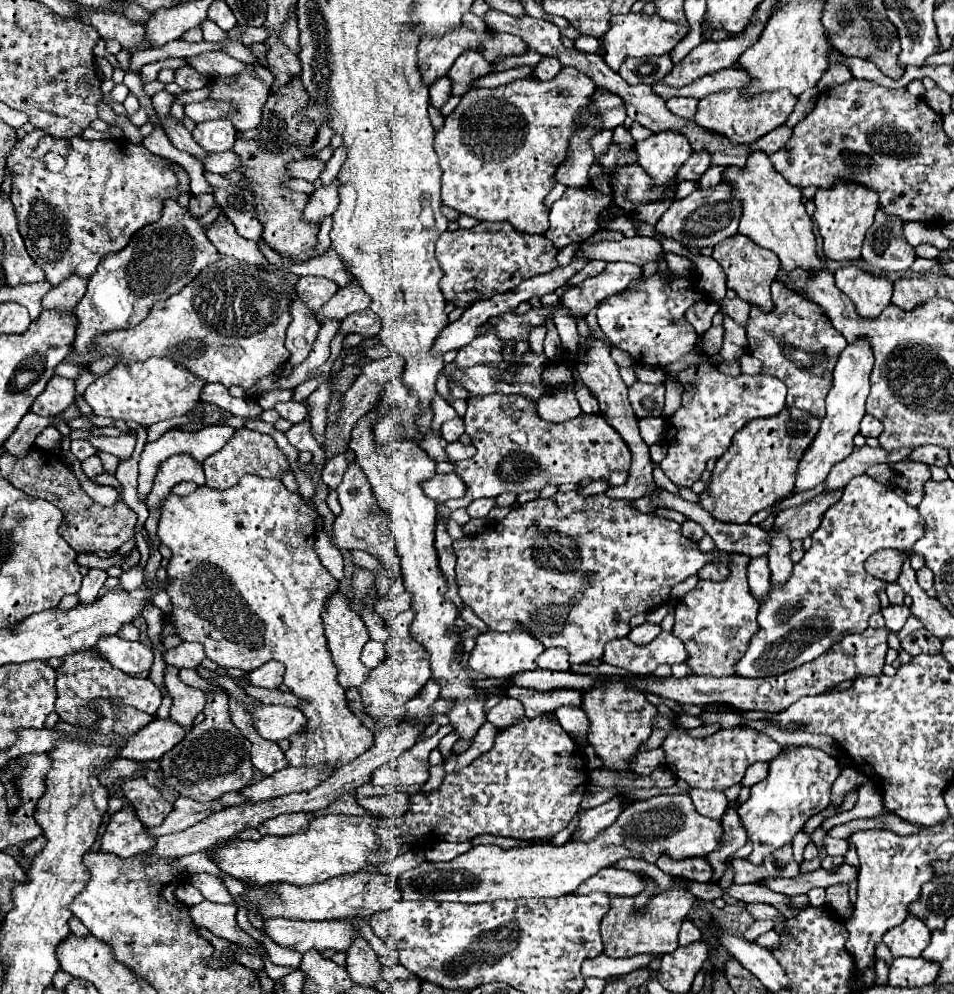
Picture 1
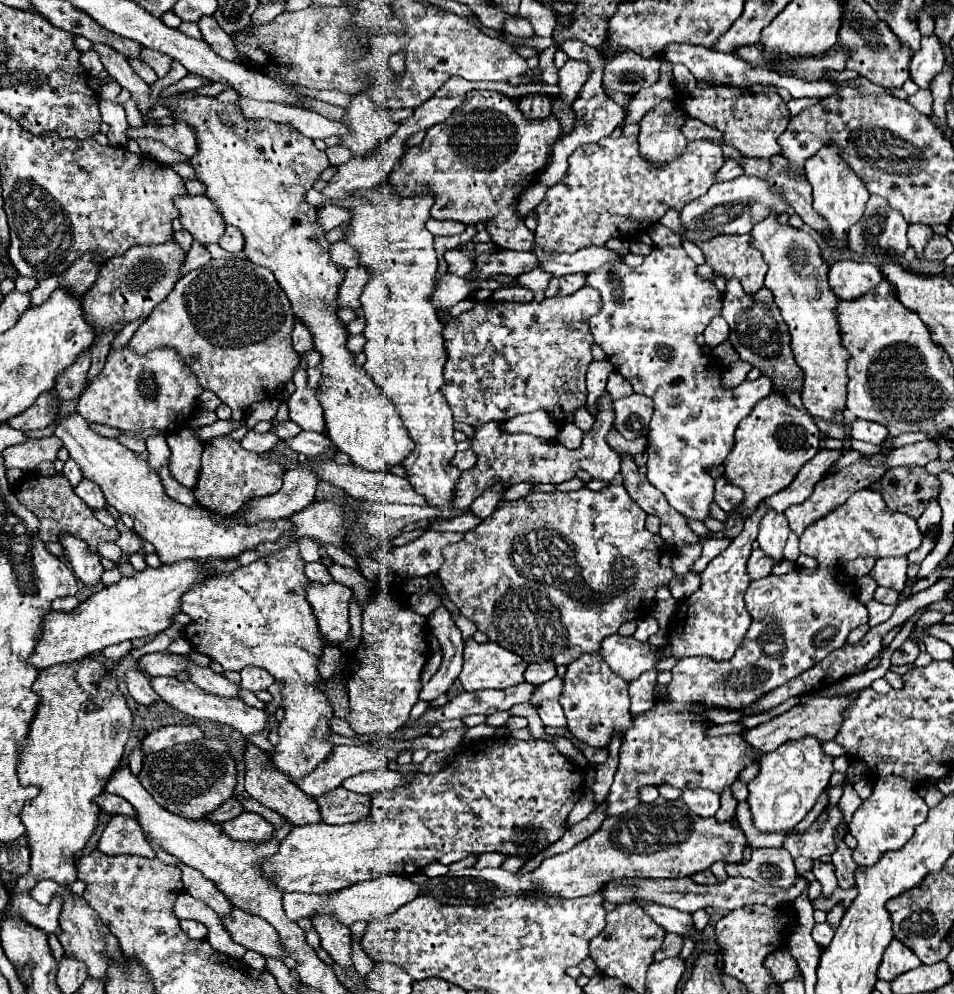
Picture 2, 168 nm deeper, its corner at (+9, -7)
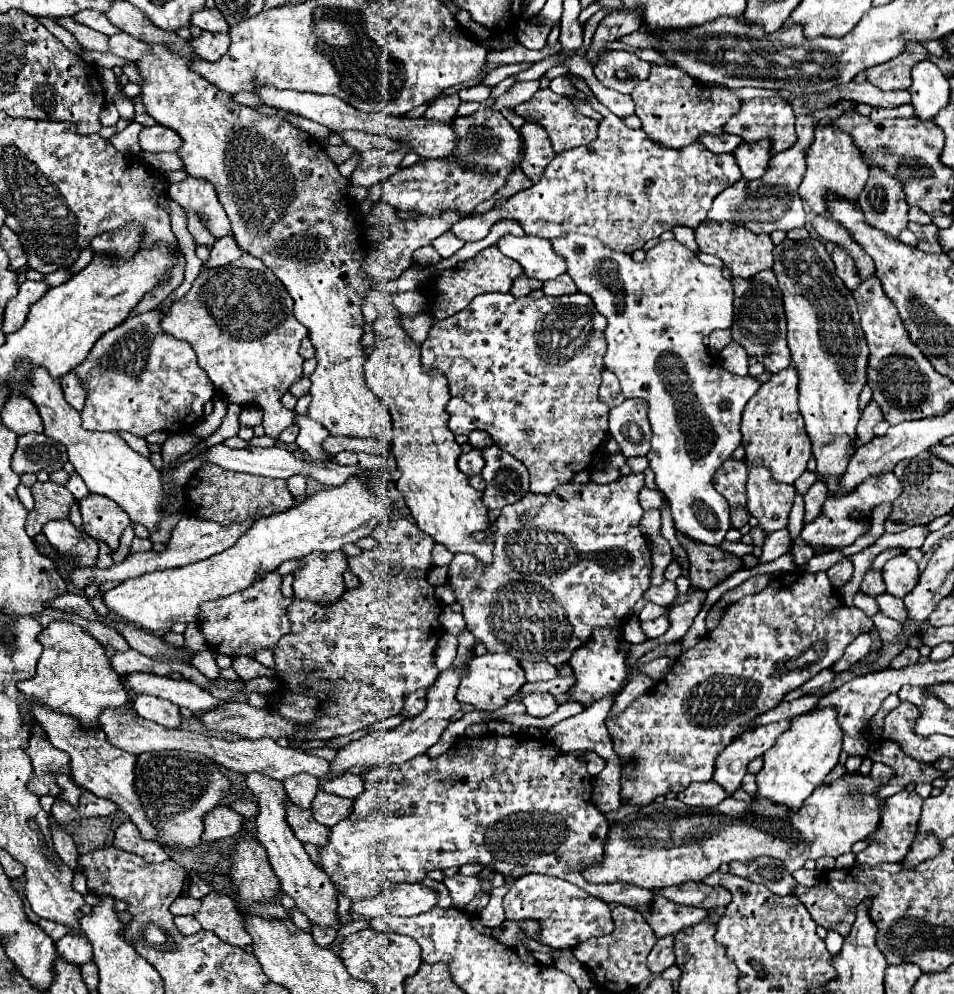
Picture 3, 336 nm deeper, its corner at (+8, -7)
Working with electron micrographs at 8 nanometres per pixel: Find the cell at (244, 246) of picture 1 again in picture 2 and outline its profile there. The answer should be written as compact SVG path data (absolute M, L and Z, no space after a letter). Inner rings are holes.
M179 196L175 198L175 206L183 228L189 230L197 242L205 246L219 242L225 222L207 196Z

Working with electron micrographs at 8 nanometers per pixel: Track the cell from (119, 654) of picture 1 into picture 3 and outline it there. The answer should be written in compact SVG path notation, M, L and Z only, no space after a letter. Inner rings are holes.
M142 694L134 700L134 708L142 718L162 724L164 728L174 730L174 728L180 728L180 724L182 724L180 708L176 704L170 704L168 700L160 700L156 696Z

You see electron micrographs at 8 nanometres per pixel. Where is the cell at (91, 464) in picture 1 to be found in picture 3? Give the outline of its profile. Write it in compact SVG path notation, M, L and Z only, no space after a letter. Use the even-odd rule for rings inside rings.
M90 494L88 498L80 500L80 514L82 530L88 536L106 542L112 550L118 548L120 536L130 520L126 512L114 504L114 500L108 500L100 494Z

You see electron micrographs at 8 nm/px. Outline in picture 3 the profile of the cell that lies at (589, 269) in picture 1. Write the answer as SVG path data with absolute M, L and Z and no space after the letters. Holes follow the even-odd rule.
M564 274L564 276L558 276L556 280L548 280L548 284L542 286L542 292L546 296L566 296L566 294L578 292L578 288L574 280L568 274Z

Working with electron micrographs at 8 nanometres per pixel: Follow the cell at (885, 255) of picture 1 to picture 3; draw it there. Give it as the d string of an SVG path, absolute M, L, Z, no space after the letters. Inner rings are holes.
M870 166L870 176L858 200L866 222L892 236L898 236L908 224L908 204L900 180L888 176L882 168Z

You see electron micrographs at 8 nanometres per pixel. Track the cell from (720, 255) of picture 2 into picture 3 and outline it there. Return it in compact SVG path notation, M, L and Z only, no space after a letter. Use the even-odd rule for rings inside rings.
M706 220L696 228L696 242L700 246L700 252L708 252L714 254L718 258L722 258L724 266L732 270L734 276L740 278L752 278L754 274L772 268L774 258L772 258L772 250L774 250L774 242L770 240L768 234L754 234L748 228L744 228L744 224L734 224L730 220Z

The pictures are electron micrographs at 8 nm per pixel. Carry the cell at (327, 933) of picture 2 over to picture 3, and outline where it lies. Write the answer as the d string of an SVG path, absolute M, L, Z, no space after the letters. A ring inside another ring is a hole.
M258 772L246 776L246 786L252 790L252 794L258 798L258 806L260 806L260 814L256 816L256 836L262 842L262 846L268 852L268 860L274 868L274 874L280 878L282 882L282 892L286 892L288 896L294 898L296 906L316 924L320 926L330 926L330 928L338 928L338 920L336 920L336 888L332 884L332 880L326 876L326 872L322 868L318 868L310 856L306 854L304 846L300 844L300 840L294 836L292 828L286 822L286 792L284 792L284 784L280 780L272 780L268 776L260 776Z

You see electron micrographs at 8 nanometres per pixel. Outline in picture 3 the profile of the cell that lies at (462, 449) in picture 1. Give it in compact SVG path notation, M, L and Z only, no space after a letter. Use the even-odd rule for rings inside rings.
M470 450L468 454L462 454L458 458L458 468L466 474L466 476L474 476L480 474L484 468L484 456L480 450Z

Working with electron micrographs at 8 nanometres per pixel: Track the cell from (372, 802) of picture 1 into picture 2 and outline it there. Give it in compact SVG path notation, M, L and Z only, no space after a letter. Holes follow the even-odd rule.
M335 788L317 798L319 812L327 824L349 824L369 816L371 798L365 794L347 792L345 788Z

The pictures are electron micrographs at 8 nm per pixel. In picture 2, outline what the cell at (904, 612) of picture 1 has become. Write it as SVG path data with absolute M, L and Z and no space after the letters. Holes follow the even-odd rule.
M871 600L867 604L867 610L869 610L869 626L877 626L877 624L889 620L891 614L895 612L895 608L897 606L885 606L885 604L879 604L879 602Z

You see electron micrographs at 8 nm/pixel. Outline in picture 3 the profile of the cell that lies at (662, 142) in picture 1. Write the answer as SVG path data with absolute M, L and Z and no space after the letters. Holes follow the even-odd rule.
M652 66L648 80L640 82L630 98L636 104L636 116L642 120L642 130L654 140L668 148L684 148L696 142L704 134L724 134L722 126L728 116L740 110L742 100L728 90L704 86L674 66Z

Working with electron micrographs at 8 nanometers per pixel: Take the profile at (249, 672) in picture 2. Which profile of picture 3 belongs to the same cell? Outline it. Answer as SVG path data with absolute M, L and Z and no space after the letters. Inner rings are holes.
M238 656L232 660L232 668L236 670L238 678L248 682L252 678L258 678L258 676L272 676L272 670L258 664L252 656Z

